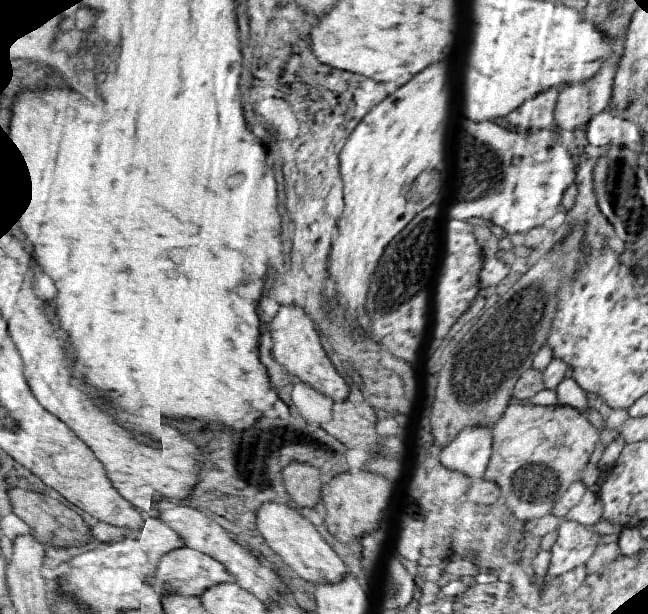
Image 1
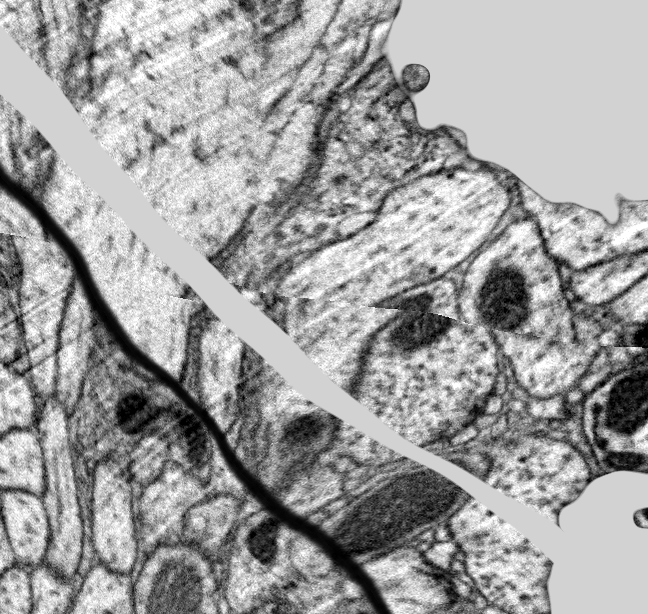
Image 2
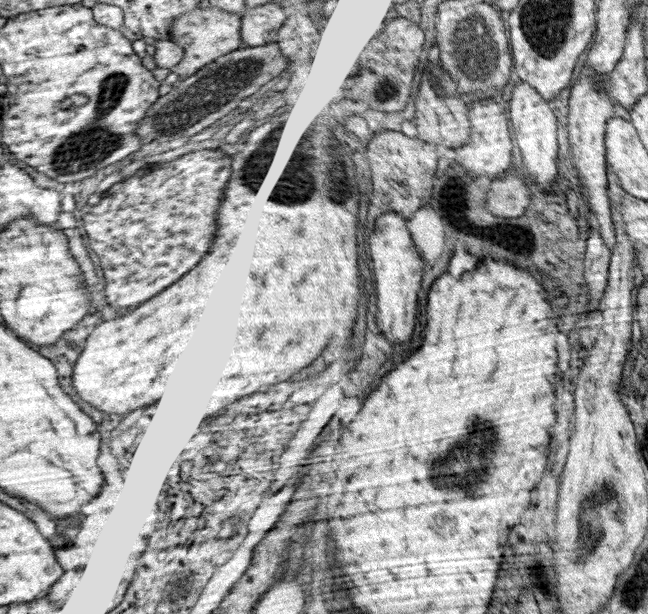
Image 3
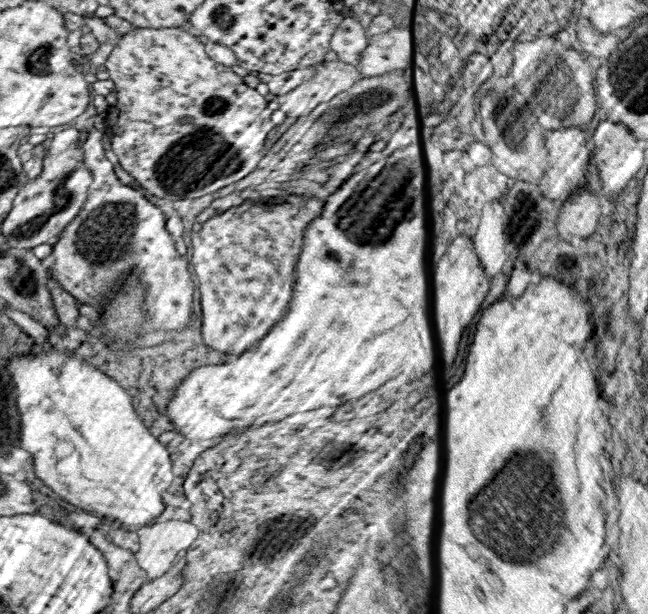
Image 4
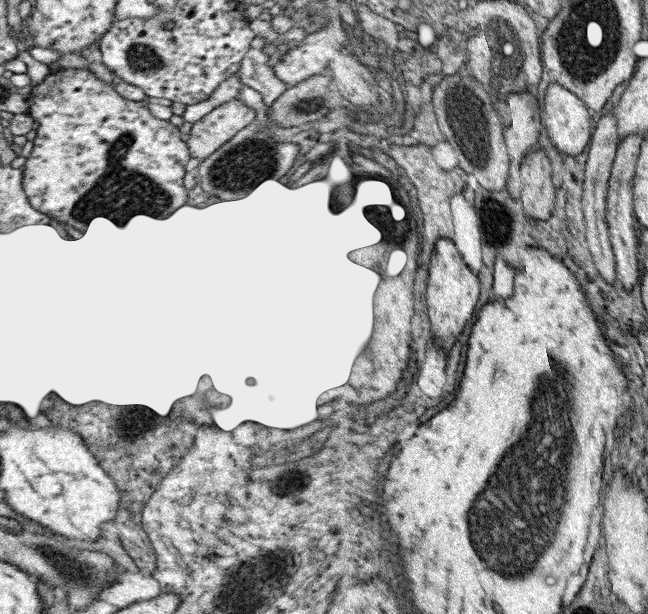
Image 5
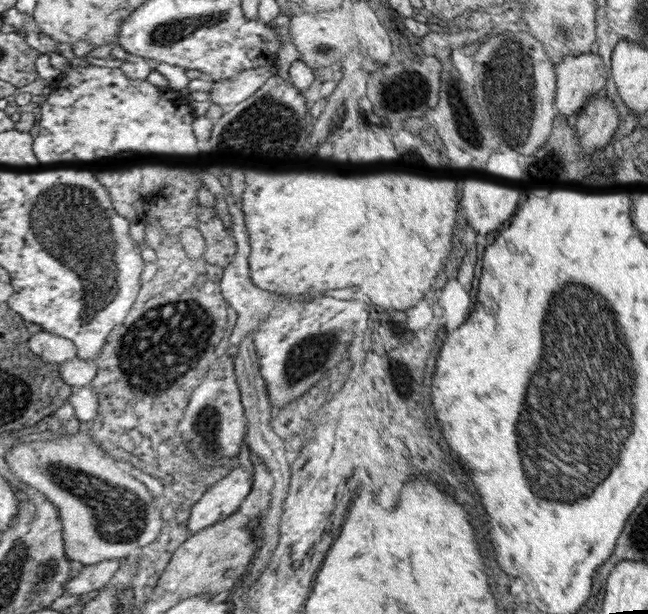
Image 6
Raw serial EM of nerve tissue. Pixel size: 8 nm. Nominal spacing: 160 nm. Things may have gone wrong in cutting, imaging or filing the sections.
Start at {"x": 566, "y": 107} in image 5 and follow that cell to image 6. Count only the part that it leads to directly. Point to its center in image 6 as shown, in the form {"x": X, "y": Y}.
{"x": 638, "y": 75}

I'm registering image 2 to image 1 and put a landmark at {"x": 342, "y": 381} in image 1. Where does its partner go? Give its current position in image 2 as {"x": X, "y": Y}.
{"x": 244, "y": 407}

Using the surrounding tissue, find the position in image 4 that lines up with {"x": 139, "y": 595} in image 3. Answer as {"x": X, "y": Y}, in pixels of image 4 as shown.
{"x": 175, "y": 606}

